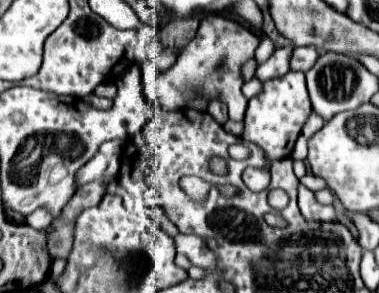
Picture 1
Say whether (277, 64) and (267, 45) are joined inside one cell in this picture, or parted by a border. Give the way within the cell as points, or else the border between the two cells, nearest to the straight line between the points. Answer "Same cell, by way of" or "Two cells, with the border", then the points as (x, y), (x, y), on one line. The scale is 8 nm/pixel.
Two cells, with the border (259, 64), (263, 63), (264, 61), (267, 61), (270, 58), (270, 55), (274, 53), (275, 48), (277, 47)

